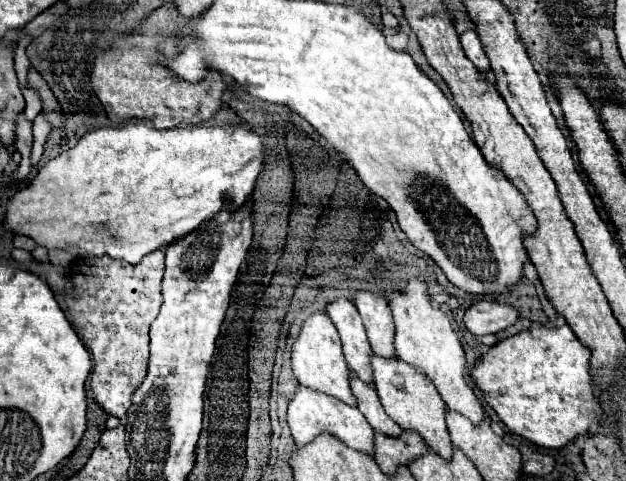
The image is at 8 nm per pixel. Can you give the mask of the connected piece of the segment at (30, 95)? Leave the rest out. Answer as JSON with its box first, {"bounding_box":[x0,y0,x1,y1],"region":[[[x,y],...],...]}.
{"bounding_box":[22,86,40,122],"region":[[[28,86],[22,90],[22,94],[24,94],[24,98],[26,98],[24,116],[26,116],[28,122],[34,122],[34,118],[40,114],[40,100],[38,100],[38,96],[36,96],[32,90],[28,90]]]}

